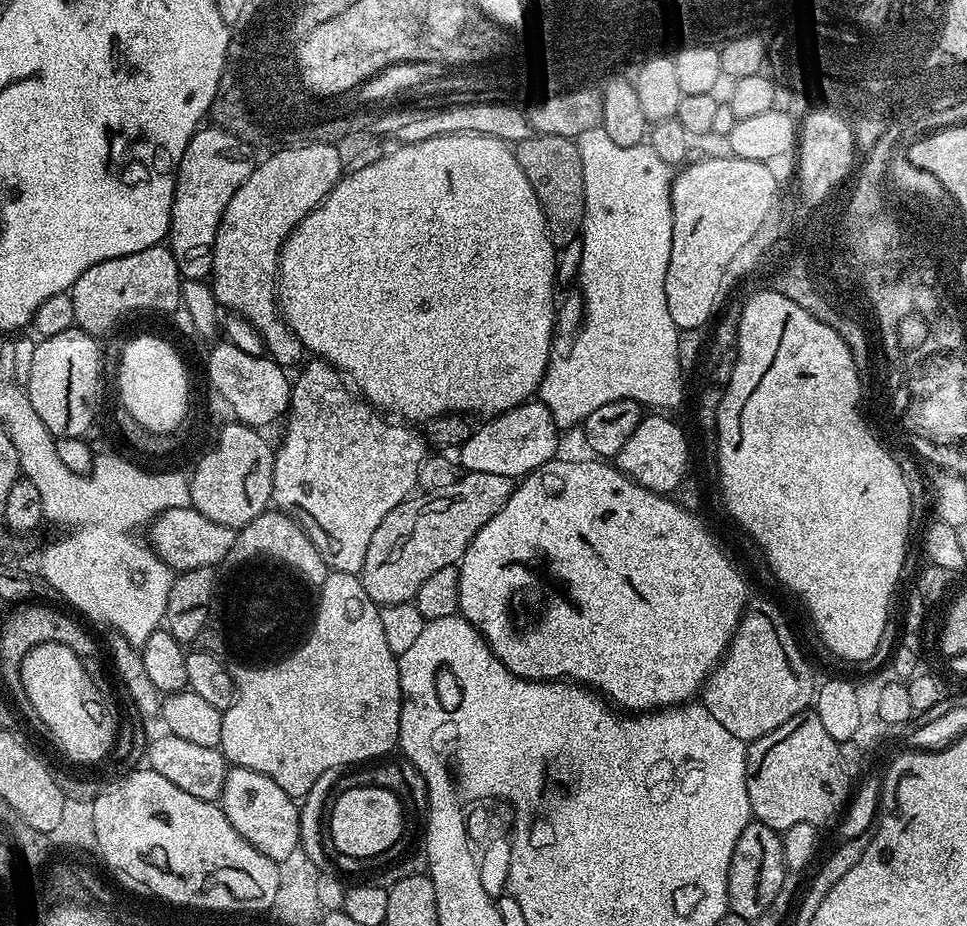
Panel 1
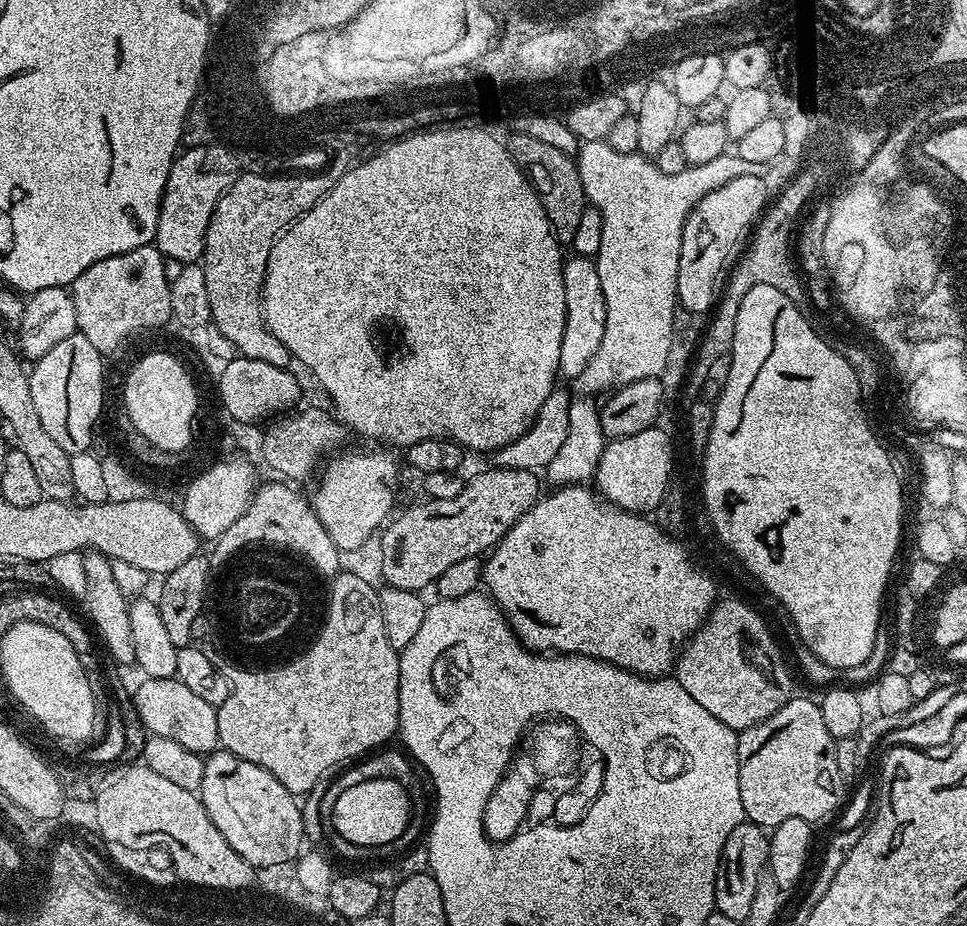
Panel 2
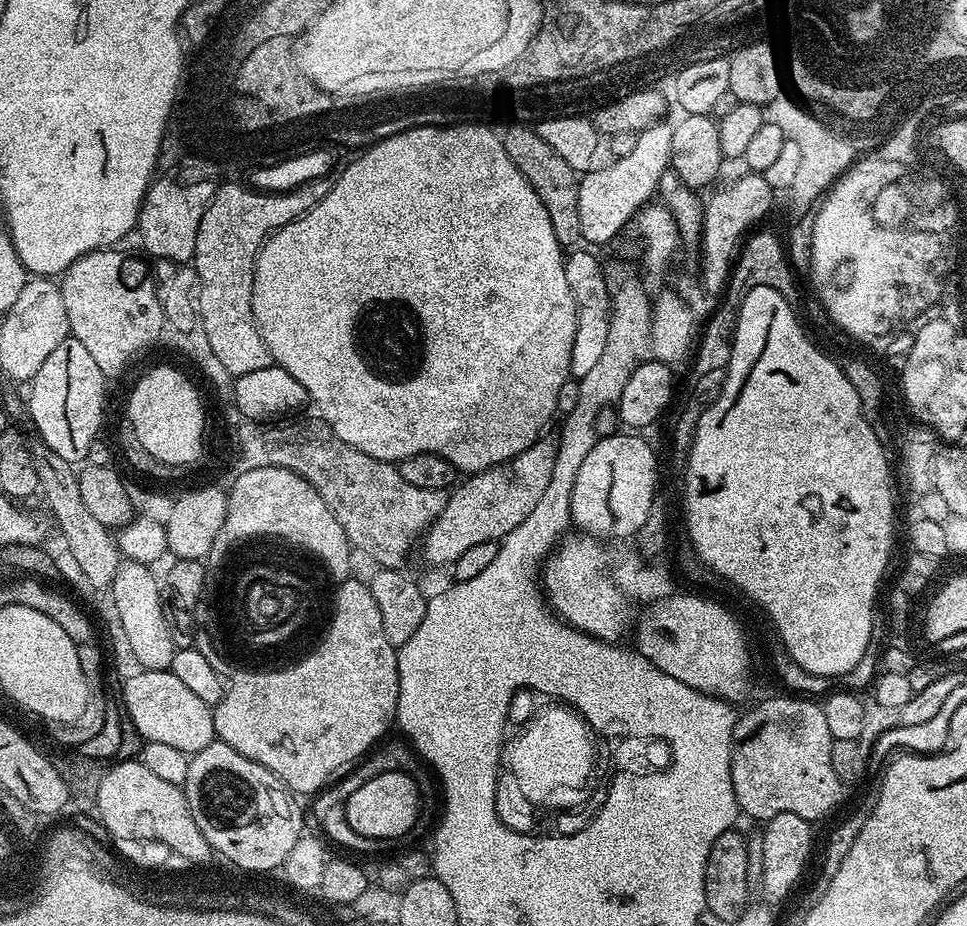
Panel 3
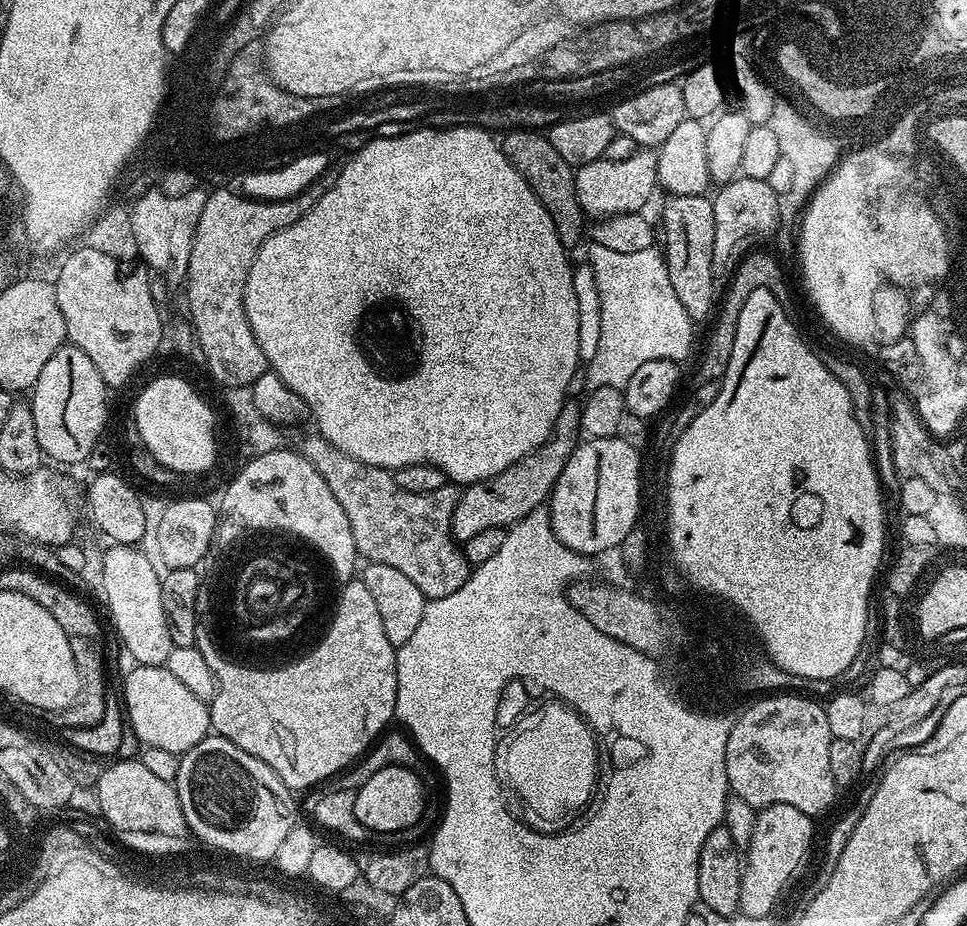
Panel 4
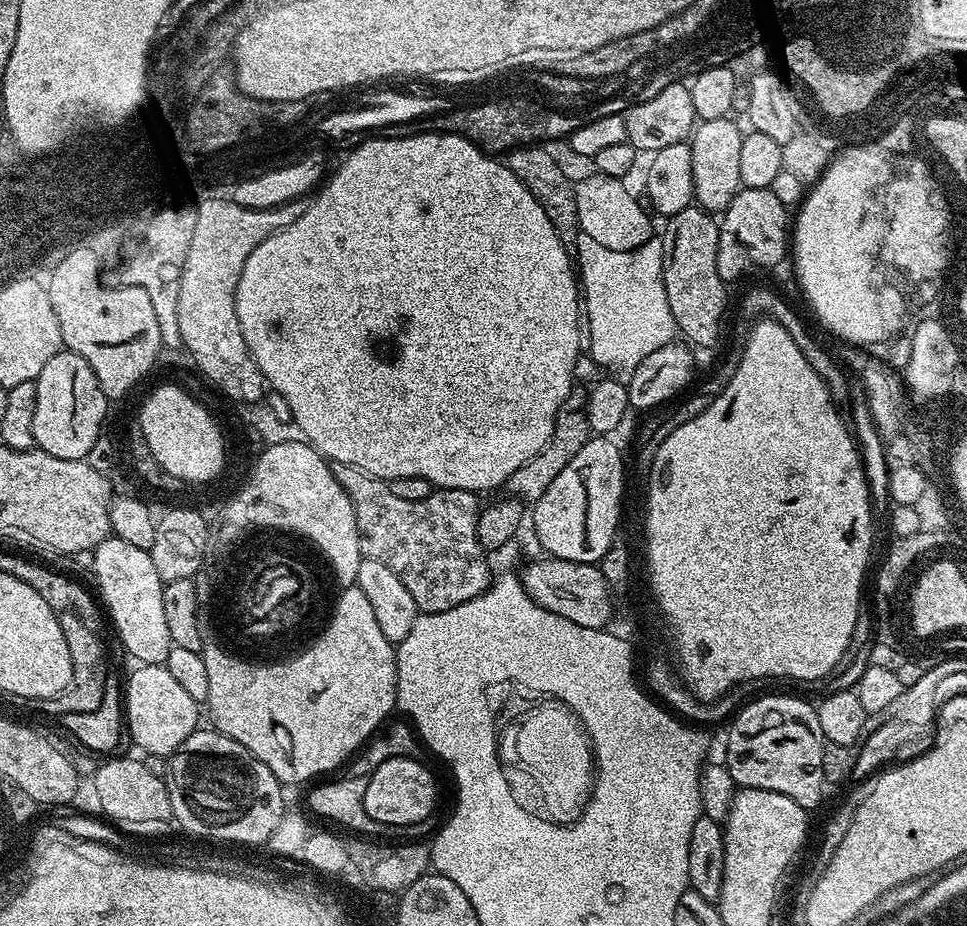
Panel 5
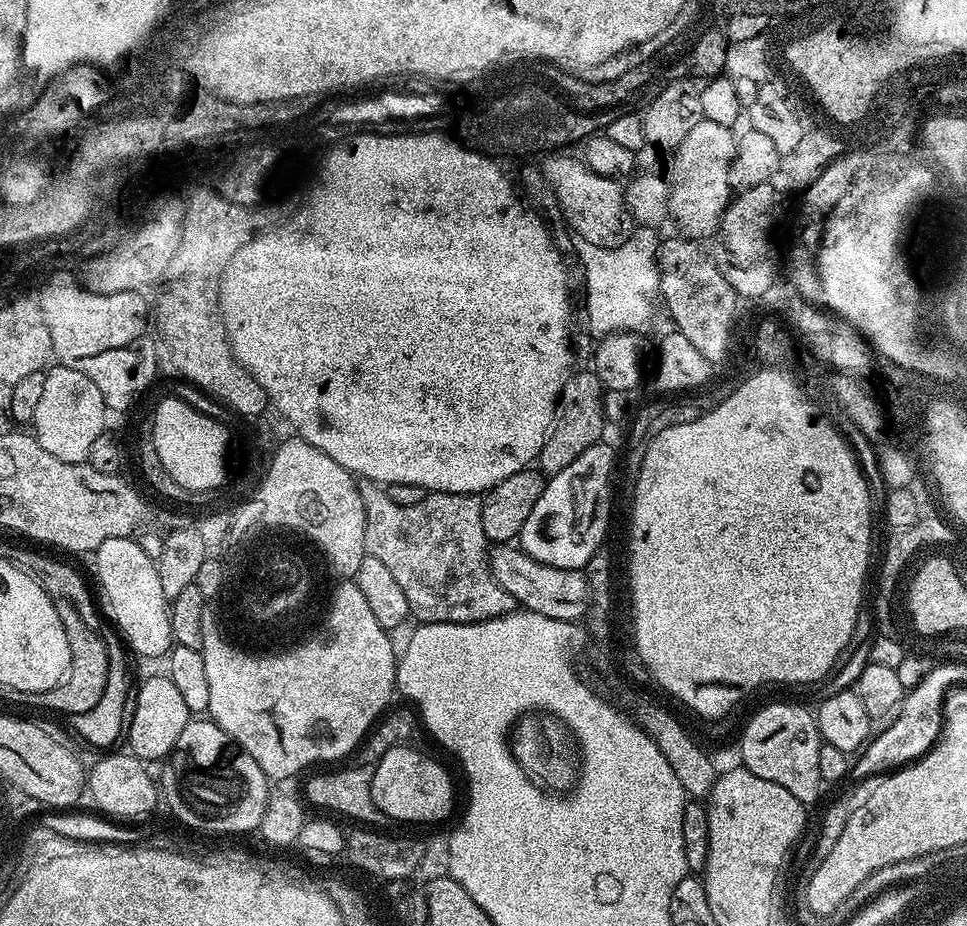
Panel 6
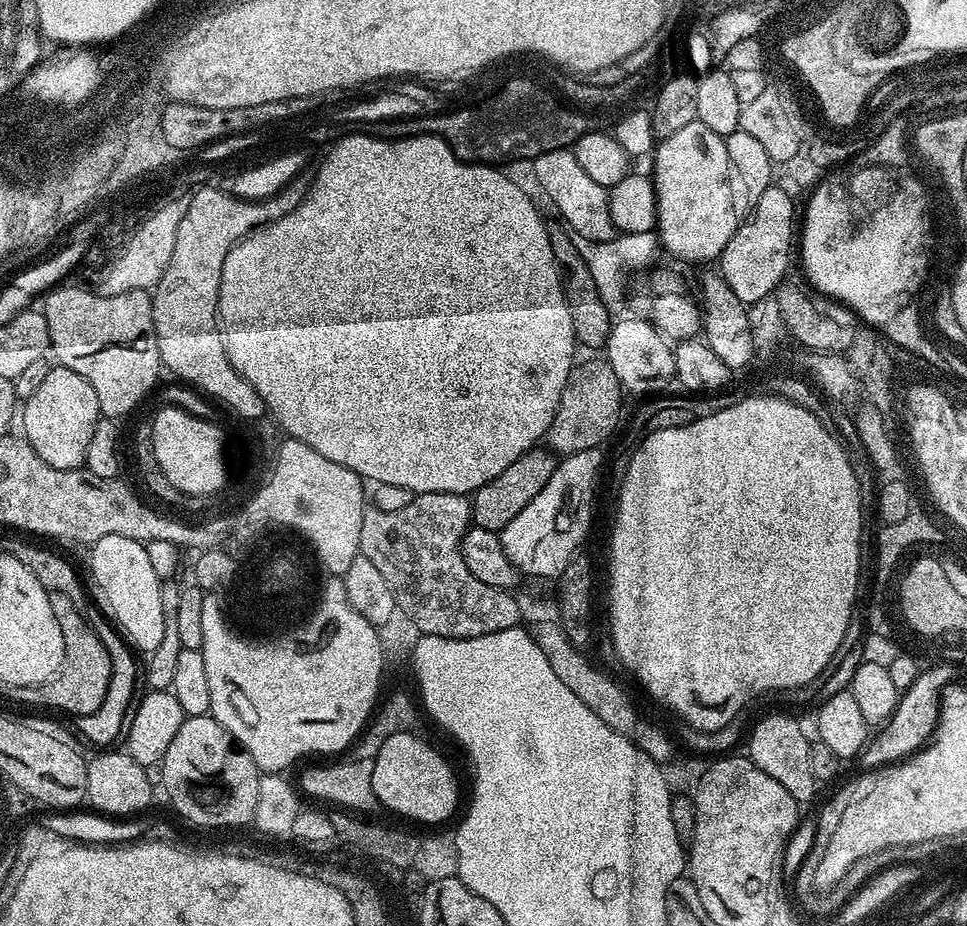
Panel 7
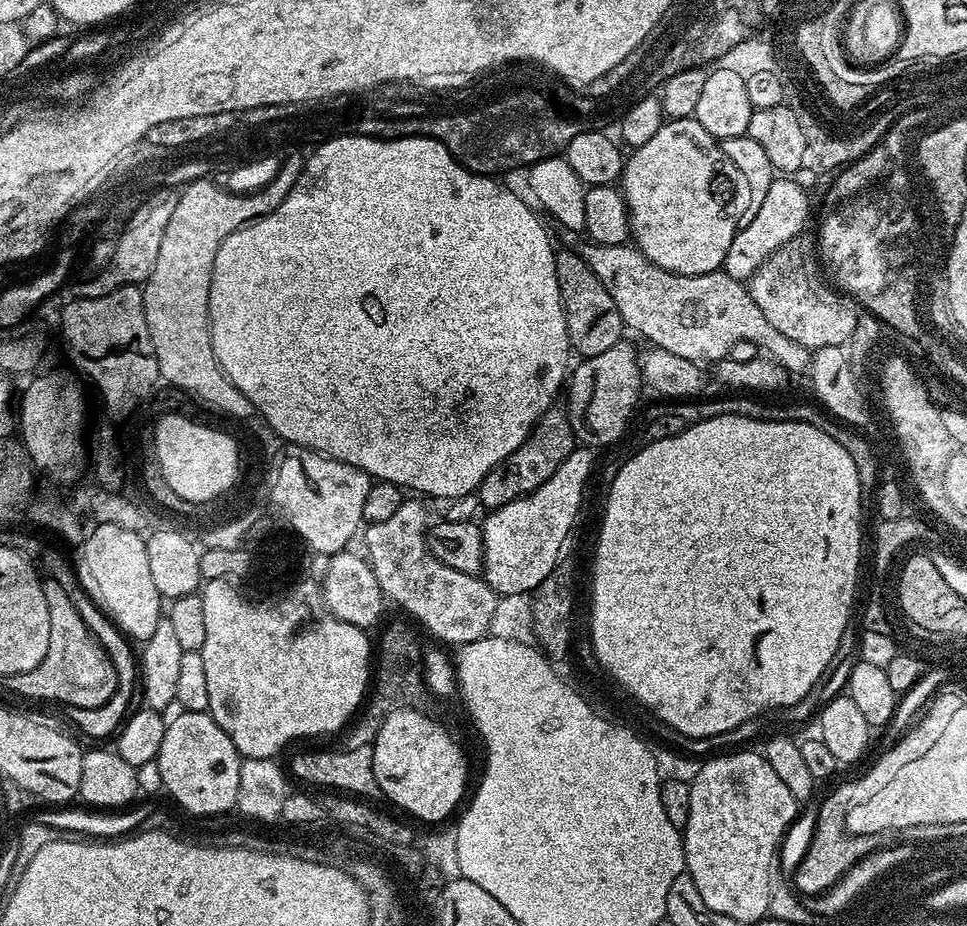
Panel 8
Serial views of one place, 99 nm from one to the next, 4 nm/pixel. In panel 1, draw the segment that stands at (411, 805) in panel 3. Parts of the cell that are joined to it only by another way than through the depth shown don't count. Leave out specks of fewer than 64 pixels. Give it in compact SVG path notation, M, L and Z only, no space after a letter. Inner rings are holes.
M378 786L344 788L341 793L333 802L332 813L328 816L328 836L333 846L352 860L368 860L371 856L380 856L390 851L404 832L401 797Z

